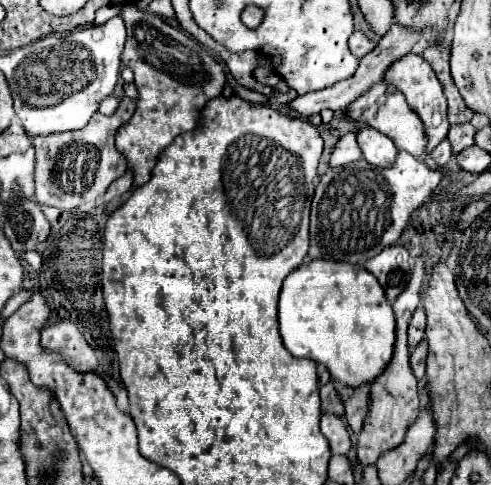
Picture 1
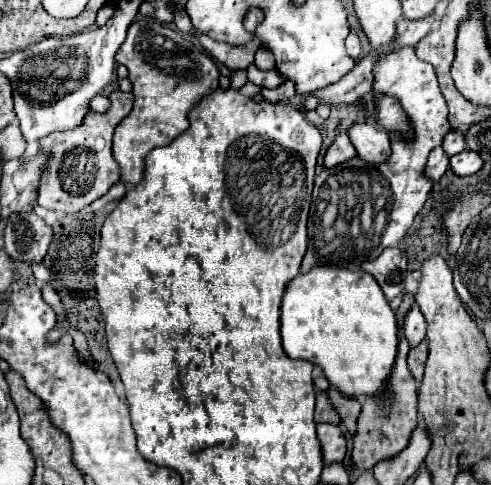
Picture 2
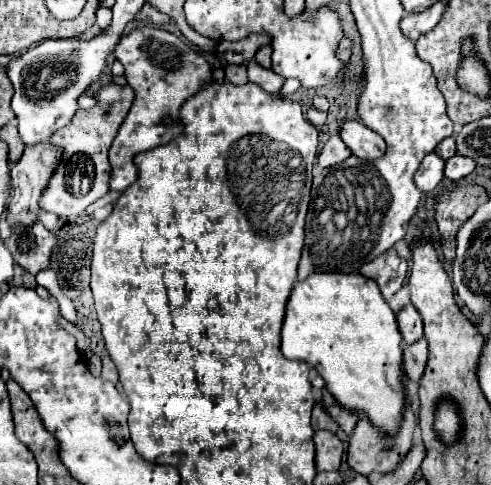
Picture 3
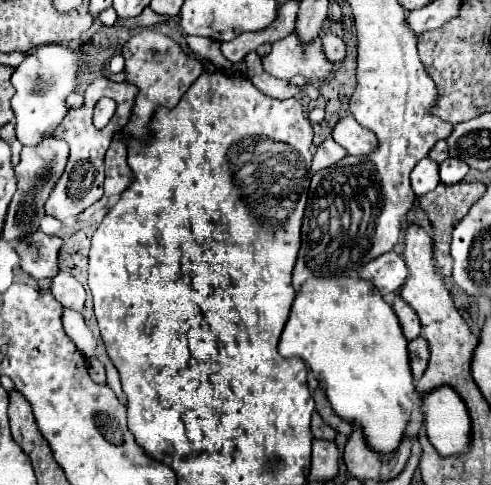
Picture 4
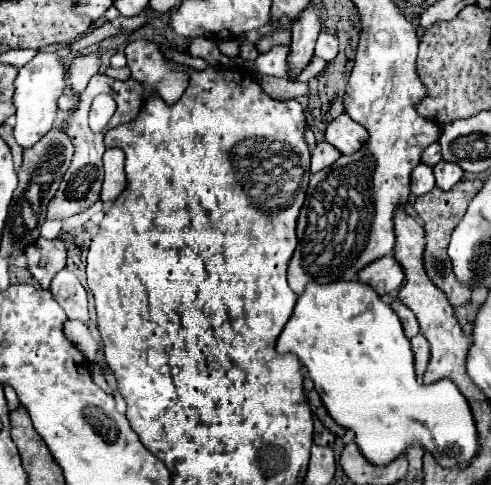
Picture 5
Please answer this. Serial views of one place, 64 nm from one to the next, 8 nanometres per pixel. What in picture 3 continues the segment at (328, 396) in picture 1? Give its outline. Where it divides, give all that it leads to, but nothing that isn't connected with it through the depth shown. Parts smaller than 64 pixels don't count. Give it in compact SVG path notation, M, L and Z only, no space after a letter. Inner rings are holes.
M316 404L314 406L314 410L312 410L312 428L314 428L314 432L318 432L318 430L328 430L328 432L338 432L338 426L332 422L332 418L322 410L322 406L320 404Z

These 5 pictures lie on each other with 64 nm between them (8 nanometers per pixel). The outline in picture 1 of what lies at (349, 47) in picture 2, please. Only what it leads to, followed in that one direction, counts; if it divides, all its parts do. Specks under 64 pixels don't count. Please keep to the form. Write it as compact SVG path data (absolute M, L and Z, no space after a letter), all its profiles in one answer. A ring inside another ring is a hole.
M354 32L354 34L348 38L348 42L350 42L350 44L348 44L348 46L350 46L350 52L352 52L354 56L358 56L358 58L366 56L366 52L376 46L376 40L366 38L362 32Z

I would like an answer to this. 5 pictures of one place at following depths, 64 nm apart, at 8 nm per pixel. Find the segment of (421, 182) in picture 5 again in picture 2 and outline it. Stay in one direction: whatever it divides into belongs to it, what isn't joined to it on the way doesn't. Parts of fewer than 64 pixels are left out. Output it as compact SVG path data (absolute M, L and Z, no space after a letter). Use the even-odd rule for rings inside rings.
M438 146L428 156L428 162L426 162L426 168L424 168L424 176L434 184L446 174L446 170L448 170L448 156L444 154L442 146Z

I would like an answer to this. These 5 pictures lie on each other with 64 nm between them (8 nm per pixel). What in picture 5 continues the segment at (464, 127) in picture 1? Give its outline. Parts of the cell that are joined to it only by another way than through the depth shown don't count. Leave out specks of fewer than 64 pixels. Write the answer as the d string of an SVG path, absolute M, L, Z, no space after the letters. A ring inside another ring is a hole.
M434 142L434 144L430 144L424 152L422 152L422 158L420 158L420 162L422 164L428 164L428 166L434 166L434 164L438 164L442 160L442 154L440 154L440 146Z

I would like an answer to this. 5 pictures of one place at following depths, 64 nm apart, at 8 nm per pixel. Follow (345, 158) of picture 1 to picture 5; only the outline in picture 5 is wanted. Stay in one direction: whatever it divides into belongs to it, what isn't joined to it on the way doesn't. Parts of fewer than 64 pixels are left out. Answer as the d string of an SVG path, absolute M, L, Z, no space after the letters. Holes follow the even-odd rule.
M320 142L312 150L312 166L310 166L310 172L316 174L316 172L328 168L330 164L334 164L338 158L340 158L340 152L334 146L330 146L328 142Z

